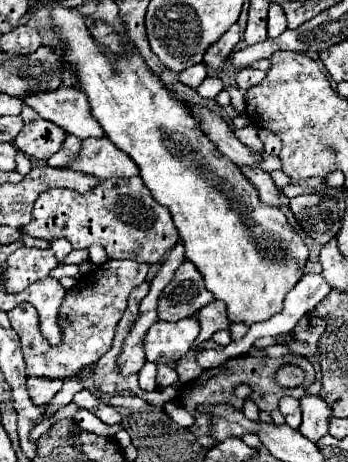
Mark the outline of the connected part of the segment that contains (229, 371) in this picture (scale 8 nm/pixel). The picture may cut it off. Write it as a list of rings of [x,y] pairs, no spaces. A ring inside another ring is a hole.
[[[285,355],[277,358],[257,358],[257,356],[237,356],[237,358],[229,358],[225,364],[213,368],[213,370],[205,370],[197,380],[193,380],[191,384],[183,384],[181,390],[179,390],[179,396],[175,398],[177,404],[181,404],[185,410],[189,410],[193,416],[195,416],[195,424],[189,428],[193,432],[193,436],[201,436],[201,434],[211,434],[211,418],[213,414],[211,412],[199,412],[197,410],[197,404],[211,404],[217,406],[217,404],[229,404],[237,410],[243,408],[243,400],[239,400],[235,394],[233,394],[233,388],[237,384],[249,384],[253,388],[253,394],[251,394],[251,400],[259,406],[259,410],[263,412],[275,412],[277,410],[277,404],[283,396],[293,396],[293,398],[301,398],[305,394],[305,390],[315,382],[315,370],[313,370],[313,364],[307,360],[307,358],[301,358],[297,355]],[[281,364],[297,364],[305,370],[305,382],[297,388],[281,388],[275,384],[273,380],[273,374],[275,374],[275,368],[281,366]]]

